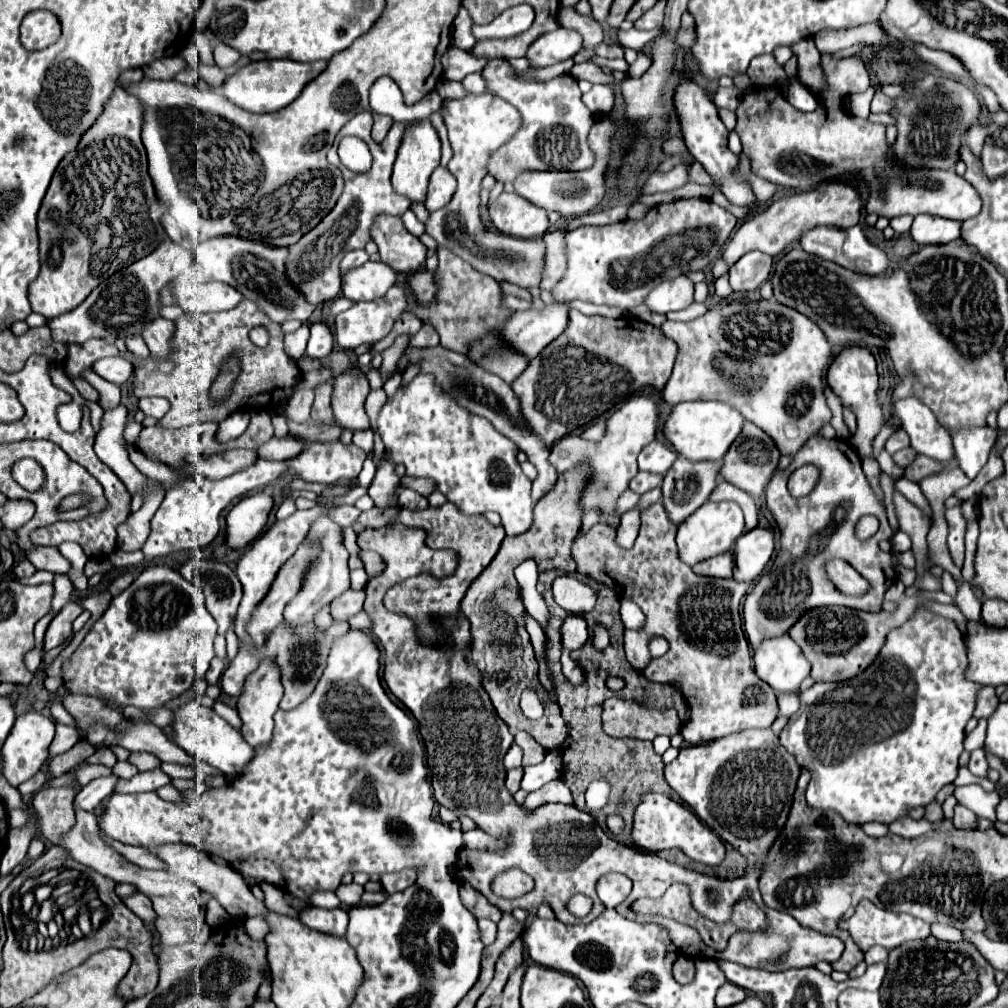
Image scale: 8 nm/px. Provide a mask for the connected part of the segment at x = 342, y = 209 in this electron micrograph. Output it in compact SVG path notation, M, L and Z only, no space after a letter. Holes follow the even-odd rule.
M358 113L336 135L334 145L328 151L328 161L342 171L344 191L342 191L336 207L320 221L320 225L316 229L308 231L306 235L302 235L302 239L298 243L288 247L288 263L286 263L288 279L292 279L292 287L296 287L296 291L304 291L304 299L308 299L308 303L312 303L314 307L338 297L342 285L338 283L338 279L334 279L334 273L340 271L340 261L348 251L362 249L370 241L370 225L374 223L374 217L380 213L402 215L404 211L410 209L410 201L406 197L394 193L394 189L390 185L392 165L396 161L400 137L404 137L404 127L408 127L408 123L394 123L392 129L388 131L386 139L382 143L376 143L370 137L372 115L370 113ZM346 135L356 135L368 143L368 149L372 153L372 167L368 173L354 173L340 163L336 149L338 149L340 139Z

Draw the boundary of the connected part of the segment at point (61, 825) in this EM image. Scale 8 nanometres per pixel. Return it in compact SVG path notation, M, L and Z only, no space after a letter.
M44 787L32 799L32 809L38 817L38 825L42 835L60 845L60 835L68 833L74 827L72 801L76 791L70 787Z

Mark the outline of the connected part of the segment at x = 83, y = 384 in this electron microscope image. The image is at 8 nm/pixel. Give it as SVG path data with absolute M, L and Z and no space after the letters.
M70 379L72 381L72 385L78 389L78 393L84 397L84 399L88 399L88 401L100 401L100 393L88 383L88 381L84 381L84 379Z

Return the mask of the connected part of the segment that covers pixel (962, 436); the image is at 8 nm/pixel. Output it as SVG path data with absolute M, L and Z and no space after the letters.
M976 427L958 431L952 435L954 451L960 469L973 480L988 461L988 453L996 441L996 431L992 427Z

